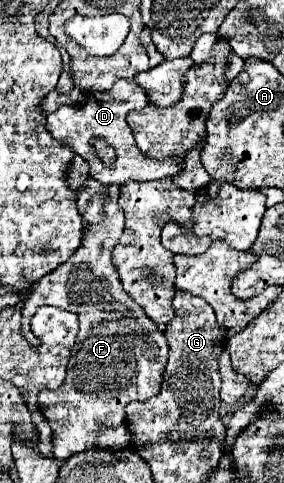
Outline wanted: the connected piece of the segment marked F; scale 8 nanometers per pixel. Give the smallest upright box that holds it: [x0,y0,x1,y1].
[21,184,169,460]

